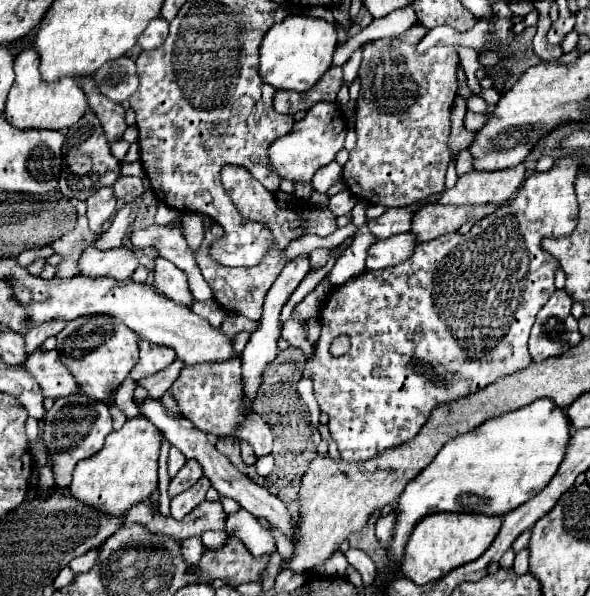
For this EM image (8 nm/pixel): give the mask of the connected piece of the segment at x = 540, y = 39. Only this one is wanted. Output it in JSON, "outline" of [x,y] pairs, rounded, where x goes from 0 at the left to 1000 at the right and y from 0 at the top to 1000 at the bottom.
{"outline":[[[929,27],[929,34],[915,34],[915,37],[922,37],[922,44],[912,44],[912,54],[908,54],[908,60],[905,60],[905,87],[912,91],[912,97],[919,97],[922,104],[942,104],[956,87],[953,87],[953,77],[949,74],[929,74],[929,67],[925,67],[925,57],[929,57],[929,50],[932,50],[932,40],[936,40],[936,34],[932,34],[932,27]]]}

